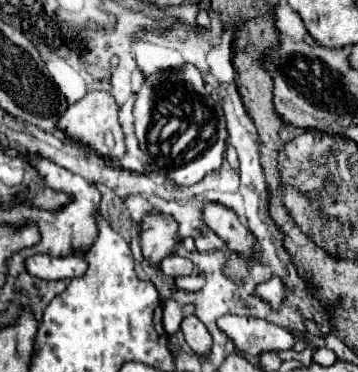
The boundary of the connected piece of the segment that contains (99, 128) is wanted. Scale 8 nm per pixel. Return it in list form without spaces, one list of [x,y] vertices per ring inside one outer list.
[[[93,91],[87,93],[81,101],[67,107],[67,111],[61,115],[59,129],[63,129],[69,137],[87,143],[97,155],[103,155],[107,159],[119,161],[125,155],[125,133],[119,123],[119,105],[115,99],[105,91]]]

